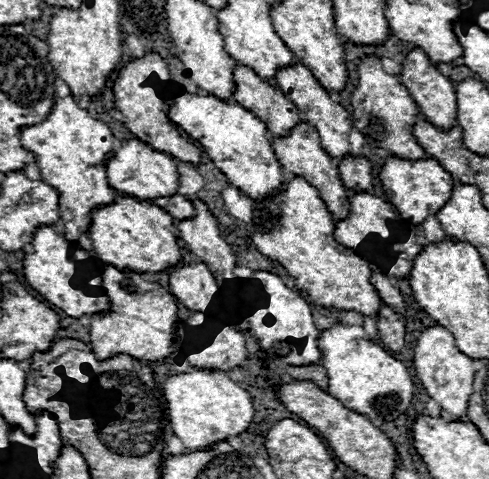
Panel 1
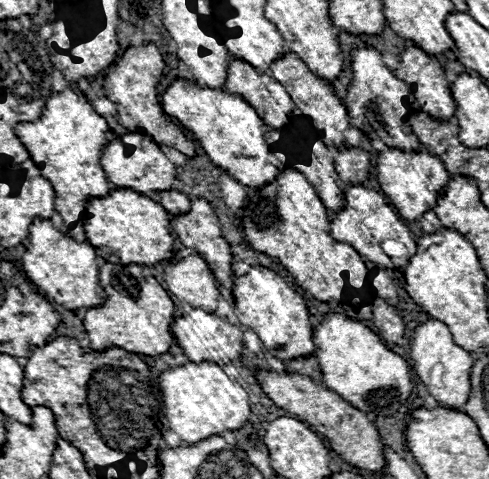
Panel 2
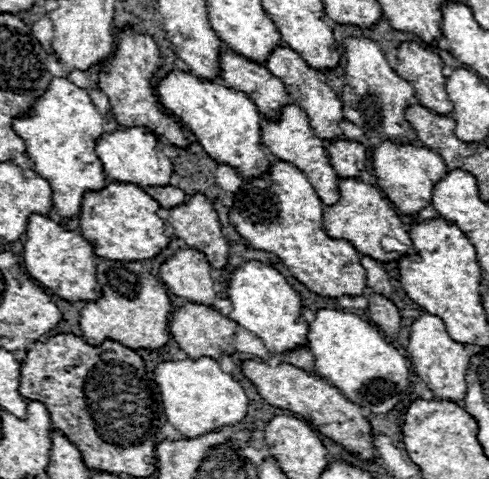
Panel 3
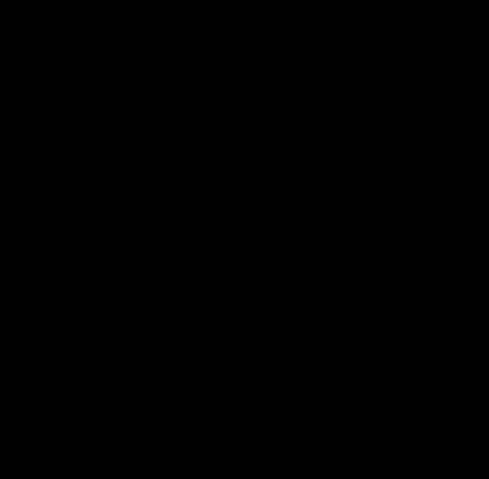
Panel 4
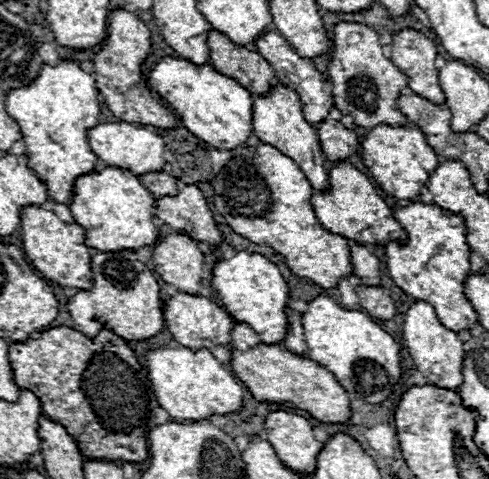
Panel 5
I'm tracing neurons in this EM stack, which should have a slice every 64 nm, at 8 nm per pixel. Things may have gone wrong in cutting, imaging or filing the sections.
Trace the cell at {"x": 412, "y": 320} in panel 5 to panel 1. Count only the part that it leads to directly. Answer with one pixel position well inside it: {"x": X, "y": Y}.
{"x": 449, "y": 376}

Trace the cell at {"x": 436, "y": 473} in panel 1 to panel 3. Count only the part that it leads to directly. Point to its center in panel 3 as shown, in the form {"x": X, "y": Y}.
{"x": 441, "y": 436}

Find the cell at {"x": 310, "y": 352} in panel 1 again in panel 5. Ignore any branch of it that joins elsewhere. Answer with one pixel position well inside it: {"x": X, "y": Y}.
{"x": 249, "y": 284}

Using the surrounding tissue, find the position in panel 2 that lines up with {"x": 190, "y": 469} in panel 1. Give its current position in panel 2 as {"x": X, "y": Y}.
{"x": 190, "y": 469}

